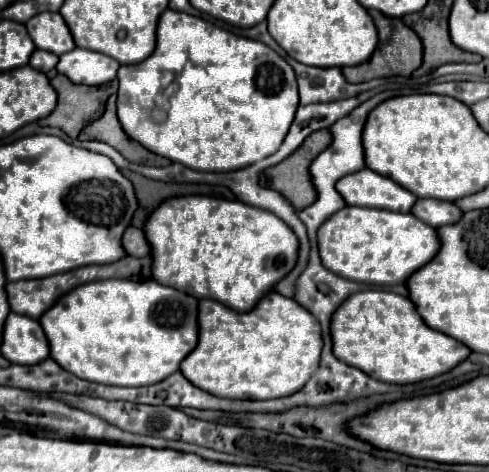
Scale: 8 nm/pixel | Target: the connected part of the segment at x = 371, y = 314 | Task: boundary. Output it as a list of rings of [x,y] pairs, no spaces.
[[[361,290],[349,296],[331,316],[333,354],[381,382],[419,382],[451,370],[471,352],[459,340],[429,328],[413,302],[395,292]]]

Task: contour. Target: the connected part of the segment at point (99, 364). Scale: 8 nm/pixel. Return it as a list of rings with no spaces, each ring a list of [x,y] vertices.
[[[153,279],[95,280],[73,288],[61,296],[41,318],[41,328],[49,340],[51,358],[67,372],[97,384],[108,386],[147,386],[161,382],[179,370],[181,360],[197,346],[197,298],[163,286]]]

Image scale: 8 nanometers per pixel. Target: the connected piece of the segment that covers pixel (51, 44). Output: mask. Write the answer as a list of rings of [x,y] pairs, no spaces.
[[[41,12],[33,16],[33,20],[29,20],[25,26],[35,46],[41,50],[61,56],[75,48],[73,36],[59,12]]]

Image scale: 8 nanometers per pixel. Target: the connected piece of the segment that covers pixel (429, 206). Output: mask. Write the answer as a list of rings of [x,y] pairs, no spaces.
[[[417,200],[411,208],[411,214],[419,220],[425,220],[425,224],[431,224],[433,228],[455,224],[461,218],[461,210],[453,202],[445,200]]]

